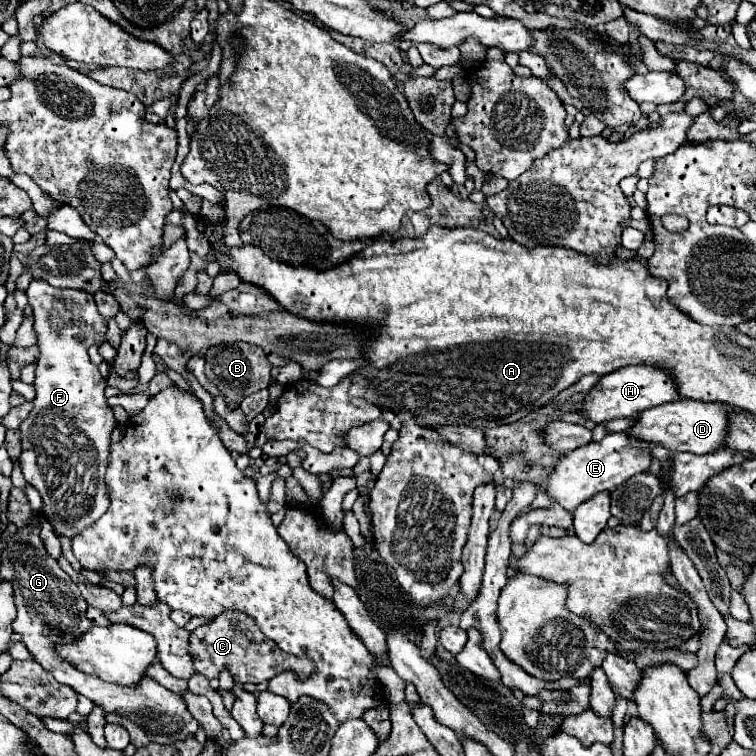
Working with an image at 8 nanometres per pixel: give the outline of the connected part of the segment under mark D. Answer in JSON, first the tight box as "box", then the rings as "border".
{"box":[627,401,727,453],"border":[[[673,401],[665,405],[657,405],[653,409],[645,409],[635,419],[635,425],[627,431],[629,437],[641,441],[641,445],[665,447],[673,453],[687,451],[687,453],[709,453],[713,449],[723,447],[723,439],[727,435],[727,407],[721,403],[701,403],[701,401]]]}

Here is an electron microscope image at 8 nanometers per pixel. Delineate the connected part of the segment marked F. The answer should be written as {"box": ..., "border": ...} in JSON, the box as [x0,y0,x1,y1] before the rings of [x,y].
{"box":[17,281,117,539],"border":[[[31,281],[31,285],[29,285],[29,289],[27,289],[27,299],[29,299],[29,305],[33,307],[33,319],[35,319],[35,331],[37,331],[37,345],[39,345],[41,355],[39,355],[39,361],[37,361],[37,379],[35,379],[35,383],[33,383],[35,389],[37,389],[37,397],[35,397],[35,401],[33,401],[35,407],[33,407],[33,411],[29,413],[29,417],[27,417],[27,419],[21,423],[21,427],[19,427],[19,431],[21,431],[21,455],[19,455],[17,463],[21,465],[21,473],[23,473],[25,481],[27,481],[29,485],[33,485],[33,487],[39,491],[39,495],[41,495],[41,499],[43,499],[43,509],[41,509],[41,513],[43,513],[43,517],[51,523],[53,533],[55,533],[57,537],[69,537],[69,539],[73,539],[73,537],[75,537],[77,533],[81,533],[85,527],[93,525],[93,523],[109,509],[109,491],[107,491],[107,485],[105,485],[105,469],[109,467],[111,433],[113,433],[117,421],[115,421],[115,417],[113,417],[113,409],[107,405],[107,399],[105,399],[105,395],[103,395],[105,377],[99,373],[97,365],[93,365],[93,363],[89,361],[89,355],[87,355],[87,349],[89,349],[91,345],[101,345],[101,343],[105,341],[107,323],[105,323],[103,317],[97,313],[97,305],[95,305],[93,295],[82,293],[82,291],[78,289],[55,289],[55,287],[51,287],[49,283],[45,283],[45,281]]]}

